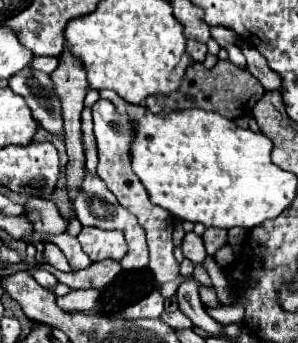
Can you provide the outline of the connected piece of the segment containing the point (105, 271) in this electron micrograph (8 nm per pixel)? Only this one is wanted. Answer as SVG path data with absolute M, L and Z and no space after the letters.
M104 260L104 262L94 262L88 268L80 270L80 272L58 272L58 270L50 270L62 284L68 284L70 288L78 290L78 288L104 288L108 286L116 274L120 272L120 264L112 262L112 260Z

